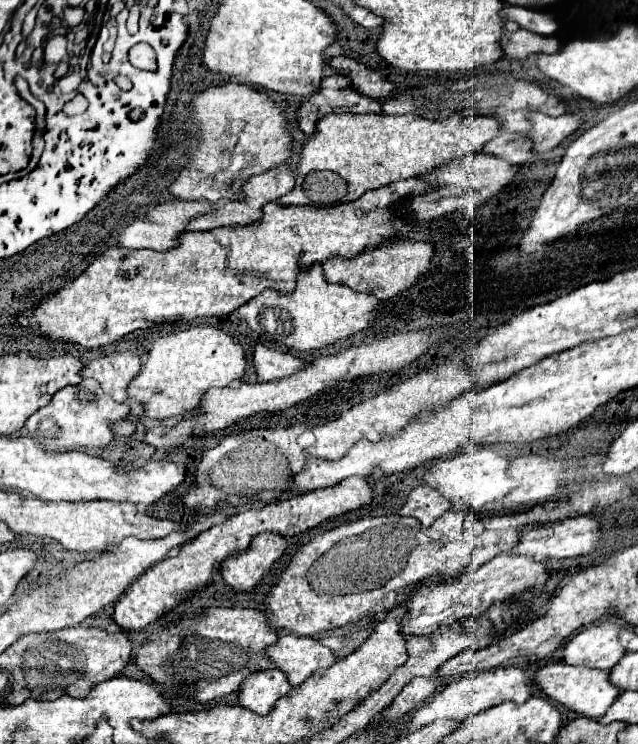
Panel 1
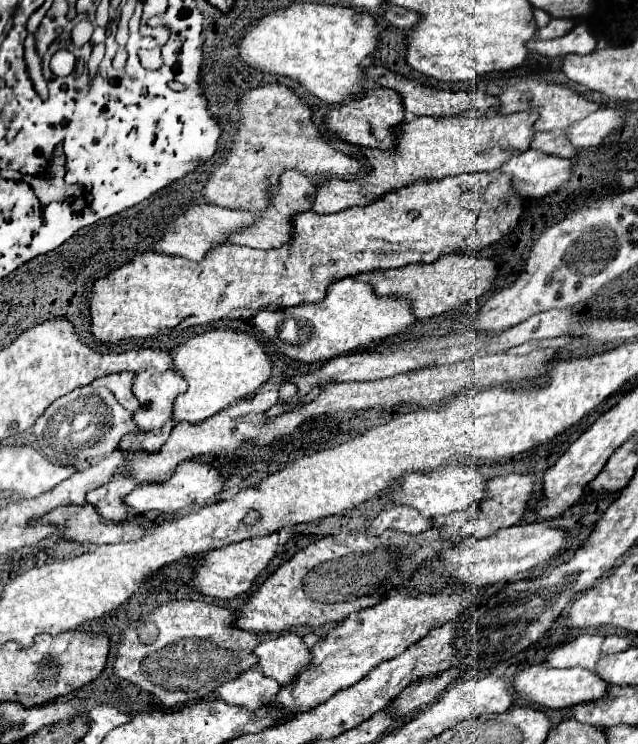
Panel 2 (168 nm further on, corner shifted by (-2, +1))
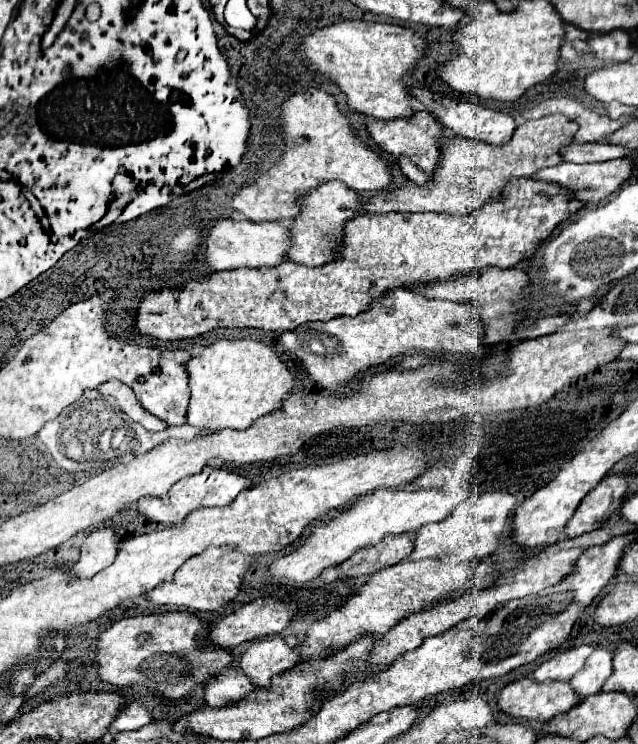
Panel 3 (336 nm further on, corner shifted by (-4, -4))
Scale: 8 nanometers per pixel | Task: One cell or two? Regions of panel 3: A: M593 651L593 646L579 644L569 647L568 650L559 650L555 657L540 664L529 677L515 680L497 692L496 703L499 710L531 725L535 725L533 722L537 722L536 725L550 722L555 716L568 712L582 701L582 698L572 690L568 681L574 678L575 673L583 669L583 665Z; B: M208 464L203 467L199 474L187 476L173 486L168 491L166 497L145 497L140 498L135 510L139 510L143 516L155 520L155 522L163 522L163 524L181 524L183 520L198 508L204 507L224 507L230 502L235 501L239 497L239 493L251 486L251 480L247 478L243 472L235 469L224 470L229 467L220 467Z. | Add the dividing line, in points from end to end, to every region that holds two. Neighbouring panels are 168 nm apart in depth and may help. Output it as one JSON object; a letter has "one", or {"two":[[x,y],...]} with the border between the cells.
{"A":{"two":[[529,677],[537,681],[544,679],[567,681]]},"B":"one"}

